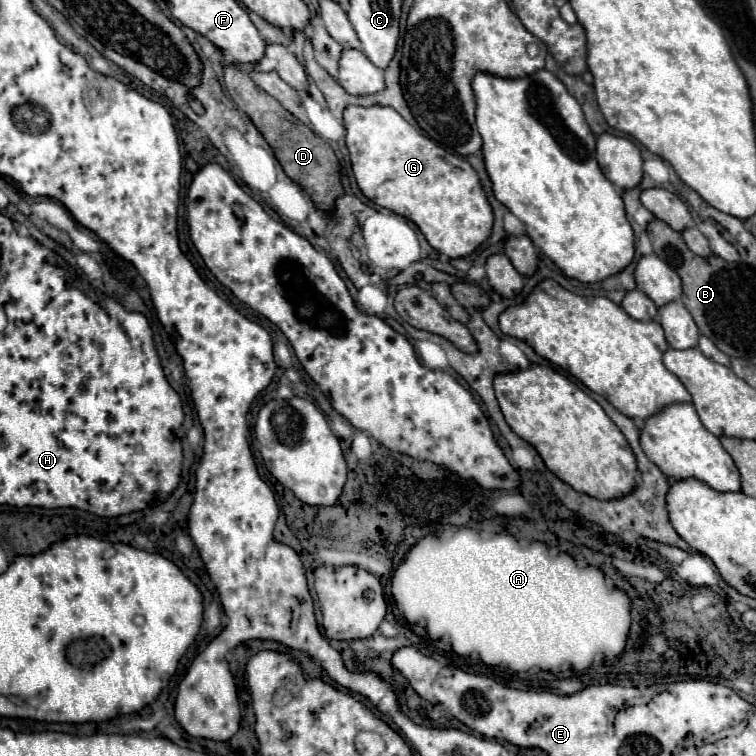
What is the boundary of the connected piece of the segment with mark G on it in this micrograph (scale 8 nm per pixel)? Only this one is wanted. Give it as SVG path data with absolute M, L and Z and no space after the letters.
M350 105L344 111L346 123L346 147L350 151L352 171L360 191L370 199L376 201L378 207L390 209L406 219L410 219L426 241L440 253L450 259L470 255L488 235L492 229L492 207L480 187L478 175L472 167L460 169L446 159L446 151L434 143L432 139L420 135L400 113L386 105Z

